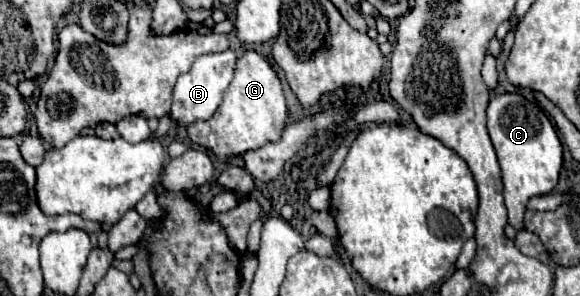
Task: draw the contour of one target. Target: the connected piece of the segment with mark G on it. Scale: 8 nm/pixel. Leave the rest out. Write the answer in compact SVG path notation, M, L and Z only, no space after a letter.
M248 49L238 61L234 79L224 93L224 101L210 121L194 121L188 125L188 137L194 145L206 147L220 161L228 161L232 155L258 149L268 141L278 141L286 127L288 105L280 77L276 69L254 49Z

